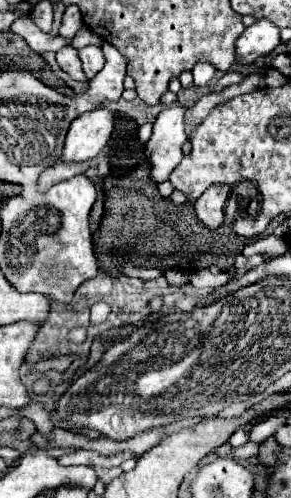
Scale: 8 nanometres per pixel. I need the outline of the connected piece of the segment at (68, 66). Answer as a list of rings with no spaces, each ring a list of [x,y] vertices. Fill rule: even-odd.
[[[64,46],[62,50],[56,52],[56,60],[60,64],[60,68],[70,74],[74,80],[78,82],[88,82],[86,76],[84,76],[84,70],[82,70],[82,62],[78,58],[78,50],[72,48],[72,46]]]

